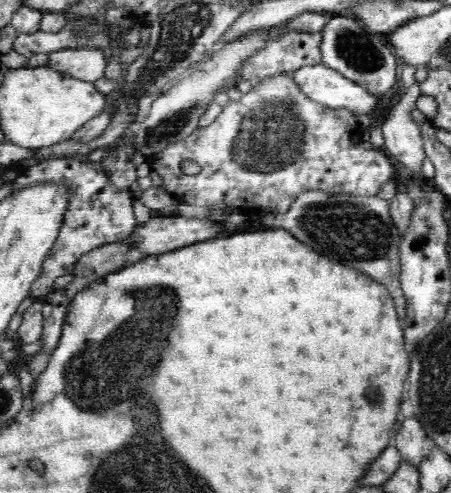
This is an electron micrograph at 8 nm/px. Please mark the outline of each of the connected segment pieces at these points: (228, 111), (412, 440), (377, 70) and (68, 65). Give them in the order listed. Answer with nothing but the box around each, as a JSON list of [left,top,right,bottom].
[[146,72,396,214],[394,416,434,468],[322,14,398,96],[46,48,108,84]]

